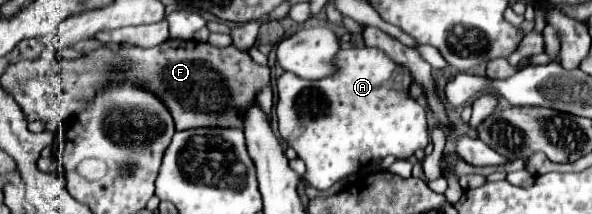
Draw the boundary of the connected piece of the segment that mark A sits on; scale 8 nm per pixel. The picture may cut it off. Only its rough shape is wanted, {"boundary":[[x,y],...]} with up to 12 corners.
{"boundary":[[383,49],[277,79],[283,141],[319,191],[429,143]]}

